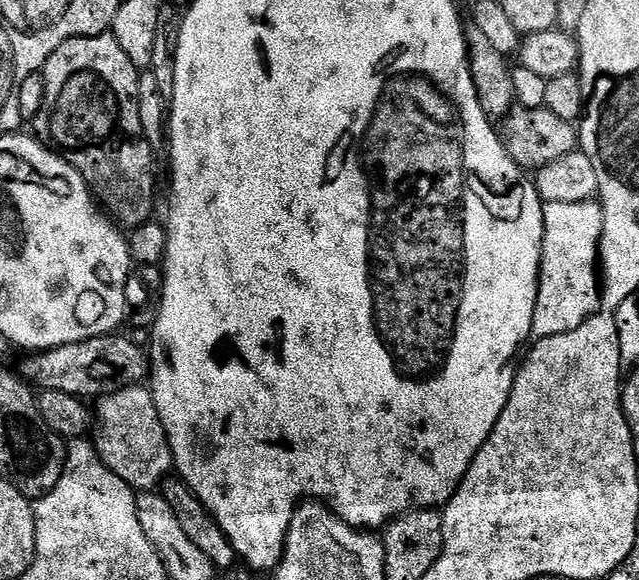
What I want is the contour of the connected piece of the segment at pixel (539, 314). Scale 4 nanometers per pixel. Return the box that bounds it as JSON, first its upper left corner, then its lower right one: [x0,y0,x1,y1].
[532,201,605,338]

